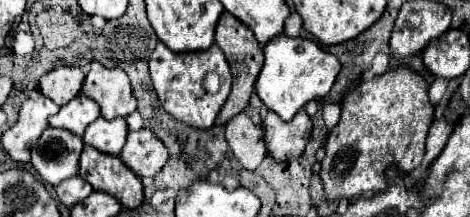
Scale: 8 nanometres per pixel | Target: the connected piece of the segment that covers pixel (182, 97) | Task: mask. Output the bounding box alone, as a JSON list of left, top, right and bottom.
[149,41,231,129]

